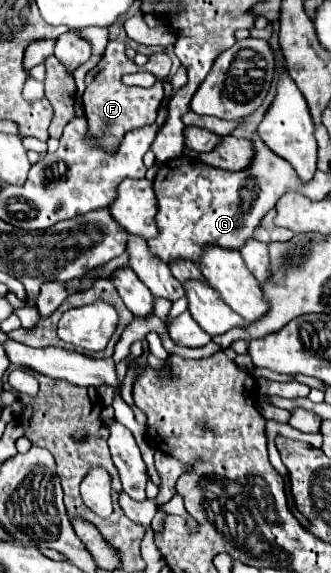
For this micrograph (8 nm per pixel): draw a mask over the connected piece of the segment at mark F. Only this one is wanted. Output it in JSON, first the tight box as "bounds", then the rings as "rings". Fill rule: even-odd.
{"bounds":[82,41,172,153],"rings":[[[110,41],[106,45],[106,53],[104,53],[102,61],[96,65],[96,69],[92,69],[86,75],[86,89],[82,95],[84,113],[86,113],[86,121],[88,121],[88,135],[94,139],[96,145],[100,145],[104,151],[112,153],[112,151],[116,151],[116,147],[120,145],[120,139],[128,131],[140,129],[144,125],[152,125],[156,121],[156,113],[158,113],[158,107],[162,103],[162,97],[164,97],[162,79],[168,77],[170,67],[172,67],[172,61],[162,51],[152,53],[150,61],[144,67],[138,67],[134,61],[130,61],[124,55],[124,43],[122,41]],[[136,71],[148,71],[148,73],[156,75],[158,81],[150,89],[126,87],[122,83],[122,75],[124,73],[136,73]]]}

